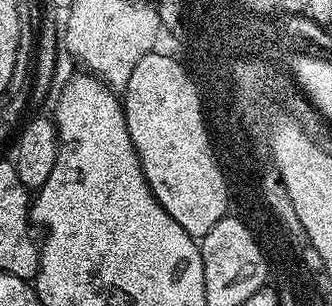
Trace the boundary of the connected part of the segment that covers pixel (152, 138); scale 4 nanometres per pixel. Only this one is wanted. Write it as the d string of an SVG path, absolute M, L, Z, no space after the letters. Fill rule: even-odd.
M153 50L142 57L138 65L134 65L130 81L126 81L122 88L122 102L130 141L138 153L146 181L162 209L166 209L166 213L170 213L170 217L174 217L174 221L178 221L178 225L182 225L188 235L203 237L210 233L210 229L214 229L214 225L218 225L218 221L229 214L230 183L214 150L213 140L208 140L210 131L206 126L206 111L202 106L201 89L197 80L179 60L160 56Z

